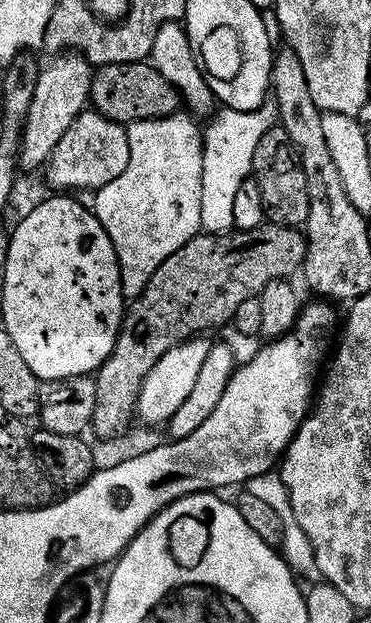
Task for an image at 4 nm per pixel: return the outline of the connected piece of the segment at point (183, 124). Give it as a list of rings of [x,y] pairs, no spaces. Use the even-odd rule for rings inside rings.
[[[187,114],[158,116],[155,120],[132,120],[126,125],[129,138],[129,166],[105,186],[94,193],[95,217],[101,222],[119,263],[119,277],[124,297],[134,298],[151,280],[152,274],[182,244],[189,242],[200,231],[201,222],[201,170],[203,169],[203,138],[201,128]]]

